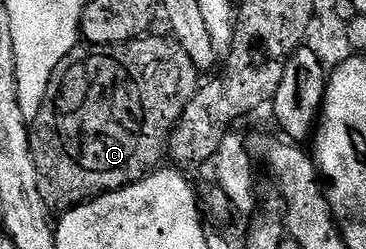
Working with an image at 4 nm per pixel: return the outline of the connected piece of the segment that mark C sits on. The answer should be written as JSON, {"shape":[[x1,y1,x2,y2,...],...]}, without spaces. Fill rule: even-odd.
{"shape":[[150,37,120,42,116,46,79,44,55,68,48,92,33,115,30,136,30,150,34,153,36,176,40,180,40,196,51,211,65,212,101,194,123,190,154,173,161,163,158,161,167,157,171,132,182,119,192,96,200,93,200,71,173,37]]}

